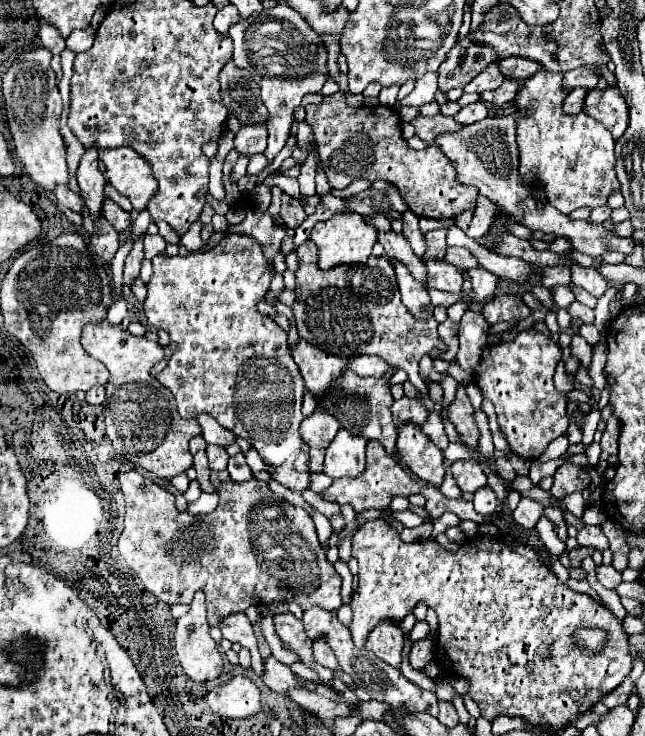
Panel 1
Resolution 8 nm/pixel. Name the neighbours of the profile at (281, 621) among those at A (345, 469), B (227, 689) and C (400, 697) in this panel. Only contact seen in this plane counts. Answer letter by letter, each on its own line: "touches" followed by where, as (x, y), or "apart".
A: apart
B: apart
C: touches (305, 632)

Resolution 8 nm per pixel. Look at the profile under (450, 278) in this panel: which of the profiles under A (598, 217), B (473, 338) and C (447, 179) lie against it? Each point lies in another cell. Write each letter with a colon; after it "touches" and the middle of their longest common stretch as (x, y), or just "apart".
A: apart
B: apart
C: apart

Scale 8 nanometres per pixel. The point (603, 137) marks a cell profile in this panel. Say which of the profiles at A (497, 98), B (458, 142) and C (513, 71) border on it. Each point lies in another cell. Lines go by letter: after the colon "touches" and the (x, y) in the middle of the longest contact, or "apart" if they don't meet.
A: touches (517, 92)
B: touches (517, 151)
C: touches (531, 76)

